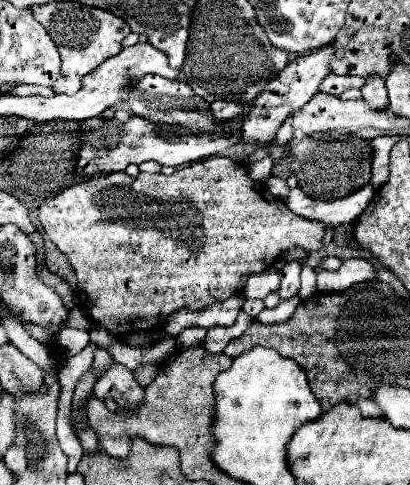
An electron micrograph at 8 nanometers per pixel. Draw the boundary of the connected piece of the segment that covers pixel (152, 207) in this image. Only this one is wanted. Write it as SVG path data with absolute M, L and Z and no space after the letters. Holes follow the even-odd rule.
M209 156L205 160L197 160L193 164L183 164L179 166L171 176L165 174L137 174L135 178L127 176L125 172L115 172L115 174L101 174L101 176L93 176L87 178L79 184L69 186L67 190L59 192L53 198L47 198L45 202L41 202L39 206L39 222L45 230L45 234L55 242L55 246L69 258L69 262L73 264L75 272L77 272L77 280L79 280L79 296L81 296L81 304L87 310L87 314L91 316L91 320L103 328L109 330L109 334L115 337L124 336L136 331L150 331L163 325L165 318L165 332L169 336L177 336L181 330L189 328L189 326L201 326L201 328L213 328L213 326L231 326L233 320L237 318L243 300L241 296L233 296L233 294L241 294L241 290L245 288L245 280L249 274L259 274L265 268L271 268L273 262L281 256L281 252L289 250L289 248L305 248L305 250L319 250L321 248L321 240L325 234L325 228L321 228L321 224L313 224L311 220L301 220L301 216L293 216L293 212L289 212L289 208L285 208L283 200L277 200L261 182L253 182L247 174L247 166L233 162L231 158L223 158L223 156ZM213 302L223 302L223 304L213 304ZM211 306L213 308L207 308ZM179 310L203 310L205 312L179 312Z

